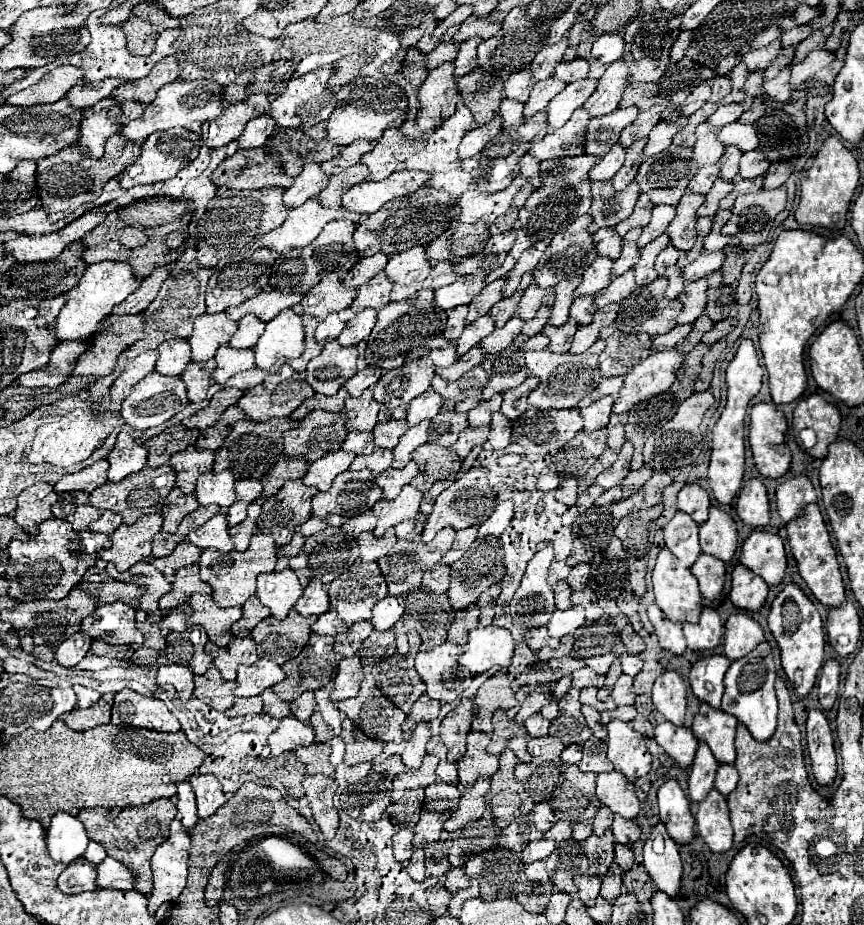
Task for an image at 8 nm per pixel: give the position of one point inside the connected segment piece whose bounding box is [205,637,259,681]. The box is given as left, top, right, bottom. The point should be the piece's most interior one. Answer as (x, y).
(240, 651)

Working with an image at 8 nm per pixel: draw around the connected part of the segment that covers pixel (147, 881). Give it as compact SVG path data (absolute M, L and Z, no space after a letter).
M157 799L145 807L127 807L123 809L115 819L107 819L109 809L95 807L95 809L83 809L77 817L87 829L87 837L101 843L107 849L107 855L121 861L135 877L135 889L143 895L149 895L153 889L153 877L151 877L151 857L169 835L169 825L175 819L177 807L171 803L171 799Z

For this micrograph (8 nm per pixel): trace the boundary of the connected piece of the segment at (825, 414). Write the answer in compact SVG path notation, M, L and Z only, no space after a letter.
M817 393L809 395L805 401L801 401L793 413L795 435L805 427L811 427L817 433L817 445L807 451L815 459L827 457L827 447L837 439L839 423L841 423L841 415L839 415L837 407L827 403Z

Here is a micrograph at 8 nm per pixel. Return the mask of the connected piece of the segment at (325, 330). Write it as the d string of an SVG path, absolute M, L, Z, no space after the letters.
M331 313L325 321L321 321L317 325L317 331L315 331L315 337L319 343L327 343L327 341L333 341L339 337L341 329L345 327L345 321L339 319L337 313Z

